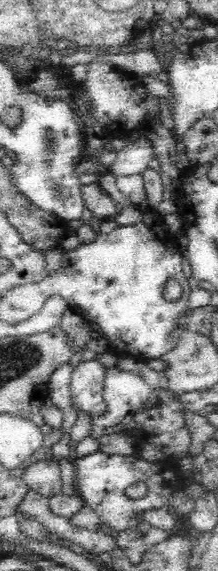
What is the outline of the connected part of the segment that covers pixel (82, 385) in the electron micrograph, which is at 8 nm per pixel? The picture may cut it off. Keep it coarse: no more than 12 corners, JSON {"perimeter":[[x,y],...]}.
{"perimeter":[[91,359],[71,373],[71,401],[92,417],[109,413],[103,395],[107,367]]}

